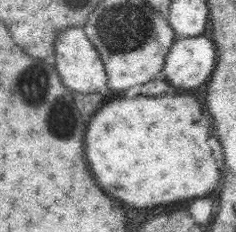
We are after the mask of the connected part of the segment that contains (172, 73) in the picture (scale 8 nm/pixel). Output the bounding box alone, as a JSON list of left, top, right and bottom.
[165,36,217,88]

